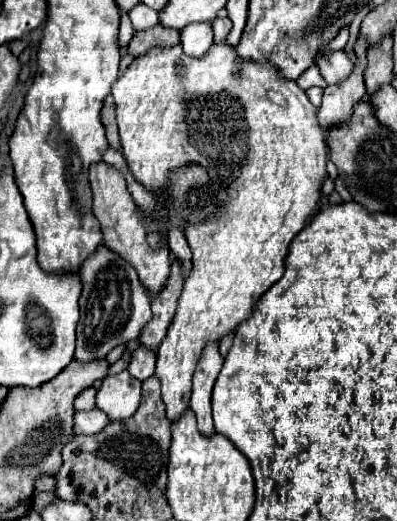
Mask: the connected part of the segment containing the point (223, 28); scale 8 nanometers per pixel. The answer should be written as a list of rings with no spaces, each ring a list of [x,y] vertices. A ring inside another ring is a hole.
[[[216,17],[216,19],[212,21],[212,27],[214,27],[214,33],[216,33],[216,43],[224,43],[224,39],[226,39],[232,23],[230,23],[228,17],[224,17],[224,19]]]

